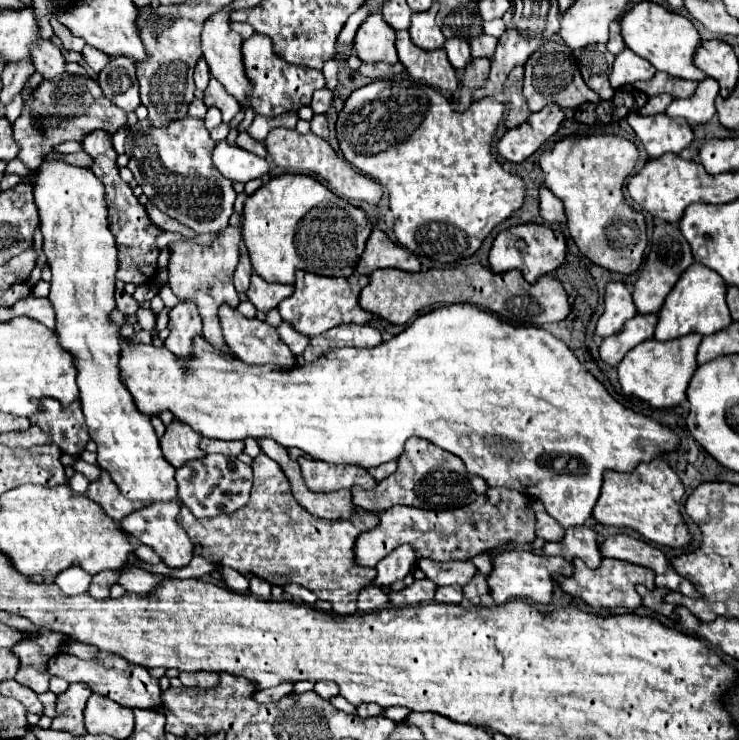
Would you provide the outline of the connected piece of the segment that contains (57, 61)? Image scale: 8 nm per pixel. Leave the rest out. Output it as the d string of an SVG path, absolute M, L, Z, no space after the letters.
M51 41L33 43L29 51L33 57L33 65L39 73L43 73L43 79L53 79L65 71L63 53Z

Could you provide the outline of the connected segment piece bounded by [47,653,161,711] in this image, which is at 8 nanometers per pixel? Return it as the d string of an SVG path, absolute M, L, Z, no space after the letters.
M59 653L59 655L51 657L51 661L47 663L47 669L49 669L51 675L53 675L55 671L59 671L59 669L61 669L61 671L63 671L63 669L65 669L65 671L69 669L69 675L63 677L67 683L97 685L97 681L99 681L101 687L91 687L91 691L93 691L93 693L99 693L99 695L103 695L103 697L109 697L109 699L117 701L117 703L123 705L123 707L139 707L139 709L157 709L157 711L161 711L161 701L159 701L161 689L159 689L159 681L153 679L145 667L135 665L135 663L129 663L127 659L121 659L119 655L115 655L115 661L113 661L113 663L107 661L107 663L99 663L99 665L97 665L95 661L81 661L79 657Z

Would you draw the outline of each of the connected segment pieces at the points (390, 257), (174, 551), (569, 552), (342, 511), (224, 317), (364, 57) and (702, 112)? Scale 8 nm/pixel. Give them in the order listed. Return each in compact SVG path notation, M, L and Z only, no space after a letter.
M373 229L367 239L365 251L357 263L357 273L371 275L375 269L387 269L387 267L401 271L419 271L421 263L405 247L391 241L381 229Z
M173 501L153 503L149 507L143 507L141 511L135 511L133 515L129 515L129 519L121 521L121 527L127 533L137 537L143 545L151 547L161 557L161 561L171 569L185 567L193 559L193 545L189 543L189 537L181 533L181 527L177 527L177 511L179 511L177 501L175 503Z
M569 527L565 539L559 543L545 543L545 555L561 555L565 559L583 559L589 569L601 565L601 551L597 543L597 531L591 527Z
M257 439L257 443L267 457L279 463L279 467L283 469L283 473L291 483L293 497L297 499L299 505L311 511L311 515L321 519L347 519L355 511L355 505L351 501L351 491L347 489L337 489L329 493L311 491L301 479L299 463L289 459L285 447L281 447L279 443L273 443L273 439Z
M221 305L219 309L221 329L225 343L235 351L239 359L247 365L275 365L277 369L291 369L297 363L297 357L289 351L289 347L279 339L277 329L259 319L245 319L237 309L229 309L229 305Z
M379 13L369 15L353 41L353 49L363 63L389 63L395 65L397 49L395 49L395 31L385 23Z
M711 77L703 79L697 91L687 99L673 99L667 107L671 117L685 117L691 125L707 123L715 115L715 97L719 93L719 83Z

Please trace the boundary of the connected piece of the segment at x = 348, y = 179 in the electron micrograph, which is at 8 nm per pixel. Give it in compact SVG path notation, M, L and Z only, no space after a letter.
M277 127L267 135L265 149L267 149L269 157L275 161L275 165L279 165L279 167L283 167L287 171L299 171L299 173L307 173L311 177L317 177L319 181L329 183L329 189L337 197L343 197L347 201L357 199L357 201L367 201L371 205L377 205L381 195L383 195L383 189L375 179L371 179L371 177L363 175L361 171L357 171L345 157L339 157L325 139L321 139L321 137L313 135L313 133L299 135L295 129Z

